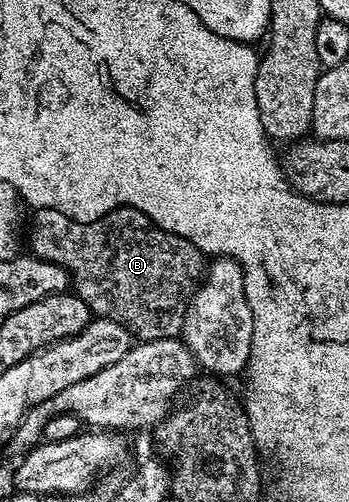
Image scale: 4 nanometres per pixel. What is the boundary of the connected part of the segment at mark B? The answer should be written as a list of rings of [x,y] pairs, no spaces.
[[[118,206],[98,220],[76,220],[54,208],[39,208],[32,214],[32,255],[64,265],[71,277],[72,291],[85,300],[90,313],[118,320],[134,333],[146,332],[144,335],[149,338],[180,333],[185,305],[207,268],[206,253],[200,248],[179,234],[163,230],[147,214],[134,208]]]

